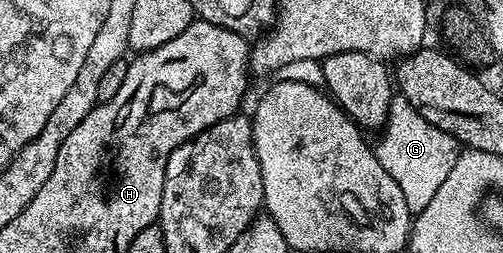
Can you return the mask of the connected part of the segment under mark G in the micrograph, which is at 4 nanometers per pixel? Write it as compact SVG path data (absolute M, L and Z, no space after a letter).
M395 97L389 106L389 116L385 126L380 128L381 140L375 143L379 157L379 165L395 177L395 185L403 189L403 197L407 201L407 209L416 213L427 209L428 203L435 197L435 192L447 181L447 173L451 173L451 165L455 165L459 154L459 144L443 129L431 125L411 105L411 101Z

